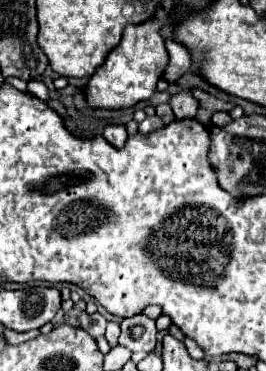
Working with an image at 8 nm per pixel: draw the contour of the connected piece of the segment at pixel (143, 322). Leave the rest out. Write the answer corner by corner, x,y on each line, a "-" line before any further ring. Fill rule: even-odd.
138,313
134,317
122,319
122,333
118,343
130,351
150,353
156,347
156,333
156,321

